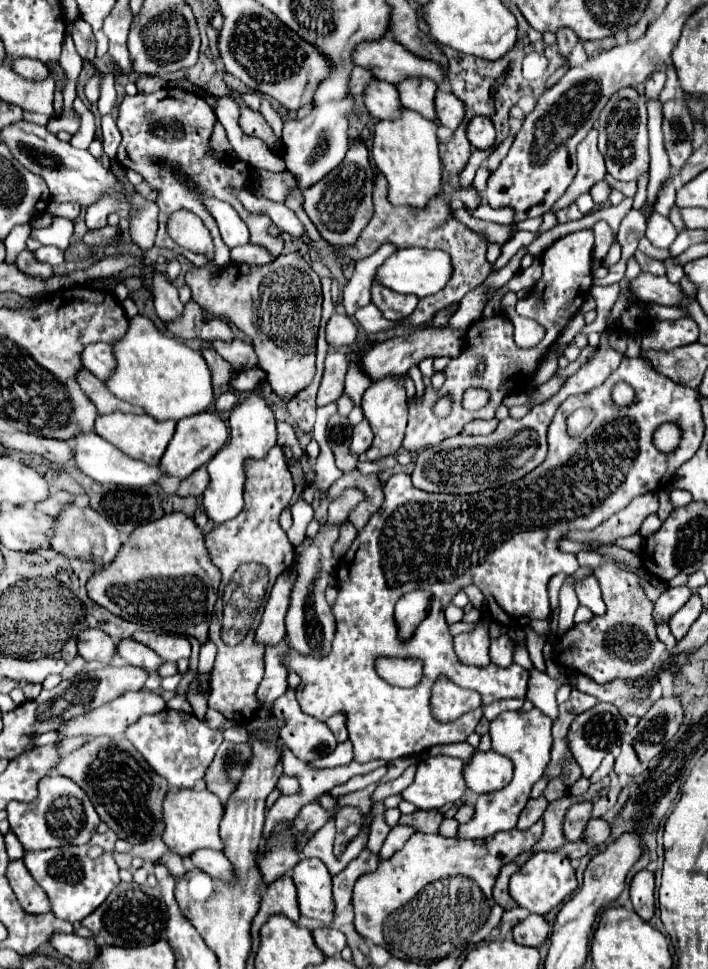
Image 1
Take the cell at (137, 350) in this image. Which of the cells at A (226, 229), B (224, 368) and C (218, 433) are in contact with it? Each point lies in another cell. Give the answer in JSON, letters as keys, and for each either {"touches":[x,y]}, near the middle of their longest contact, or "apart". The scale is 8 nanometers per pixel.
{"A":"apart","B":{"touches":[210,372]},"C":{"touches":[192,415]}}

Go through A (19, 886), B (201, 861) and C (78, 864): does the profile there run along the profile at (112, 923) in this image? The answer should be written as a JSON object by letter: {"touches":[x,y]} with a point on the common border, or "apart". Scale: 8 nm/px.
{"A":"apart","B":"apart","C":{"touches":[100,903]}}

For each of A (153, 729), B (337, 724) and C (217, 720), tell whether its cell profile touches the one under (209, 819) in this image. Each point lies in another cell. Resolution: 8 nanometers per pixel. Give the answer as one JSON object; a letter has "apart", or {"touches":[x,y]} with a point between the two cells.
{"A":{"touches":[181,788]},"B":"apart","C":"apart"}

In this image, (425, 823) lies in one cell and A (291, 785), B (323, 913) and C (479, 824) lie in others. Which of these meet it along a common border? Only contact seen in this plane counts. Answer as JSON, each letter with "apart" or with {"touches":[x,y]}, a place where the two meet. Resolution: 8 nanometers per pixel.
{"A":"apart","B":"apart","C":"apart"}

